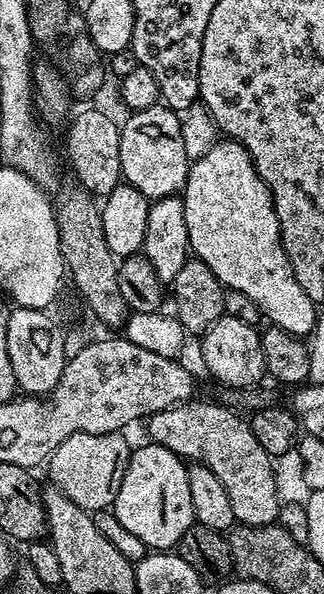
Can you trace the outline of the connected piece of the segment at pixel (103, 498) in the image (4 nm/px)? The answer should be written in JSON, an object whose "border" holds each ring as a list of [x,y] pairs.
{"border":[[[120,432],[103,435],[76,433],[63,439],[47,458],[47,470],[53,480],[50,482],[79,507],[90,511],[109,509],[119,491],[119,483],[123,483],[123,471],[127,471],[131,452],[131,445],[121,436]]]}

